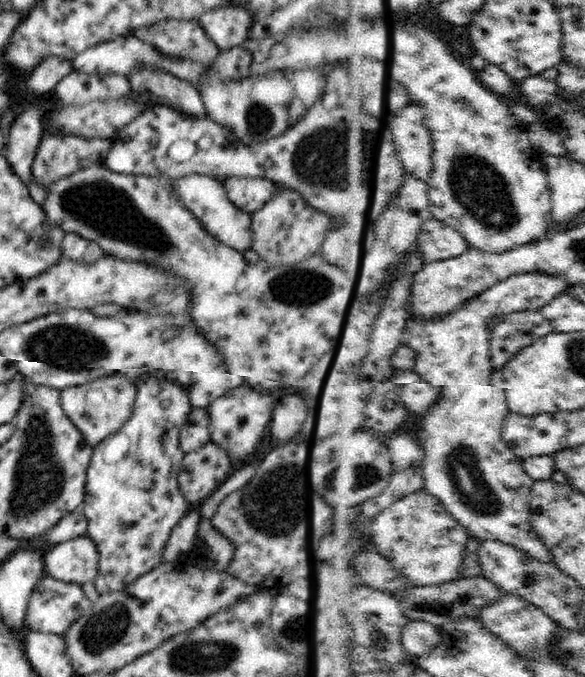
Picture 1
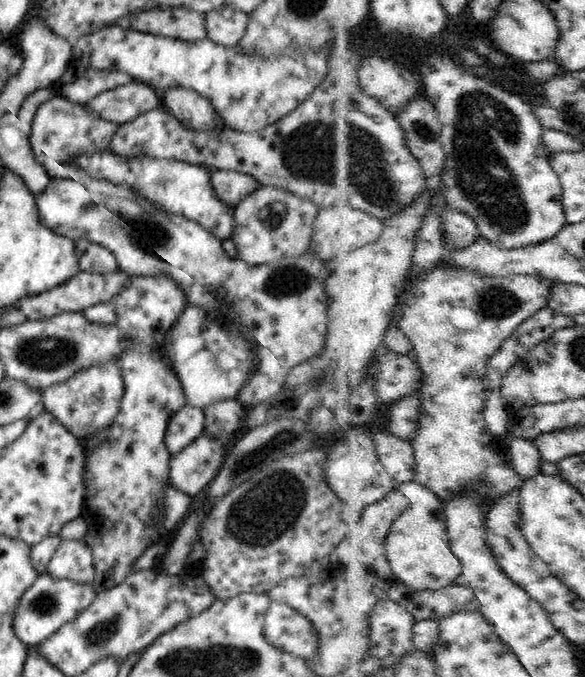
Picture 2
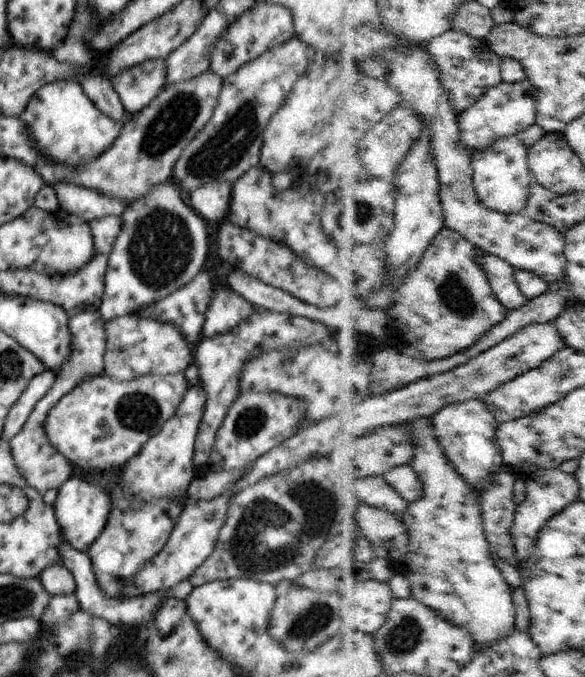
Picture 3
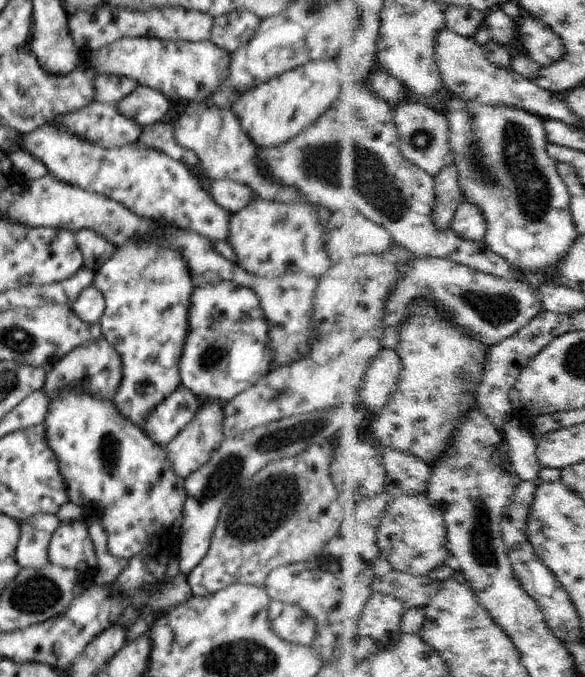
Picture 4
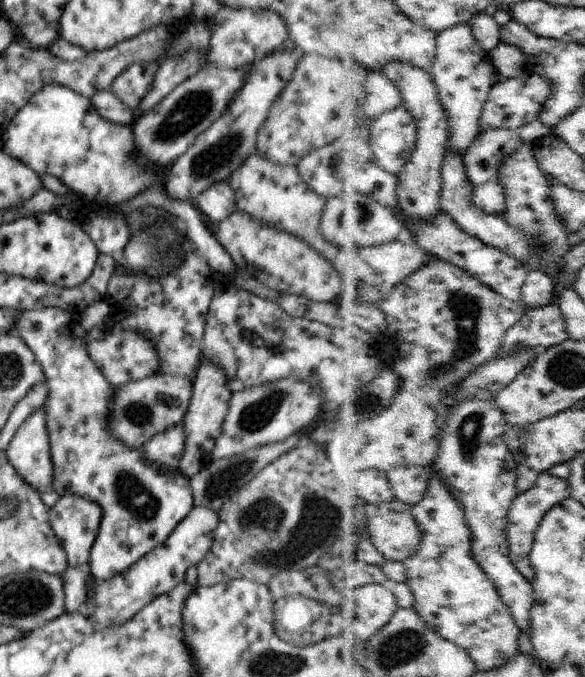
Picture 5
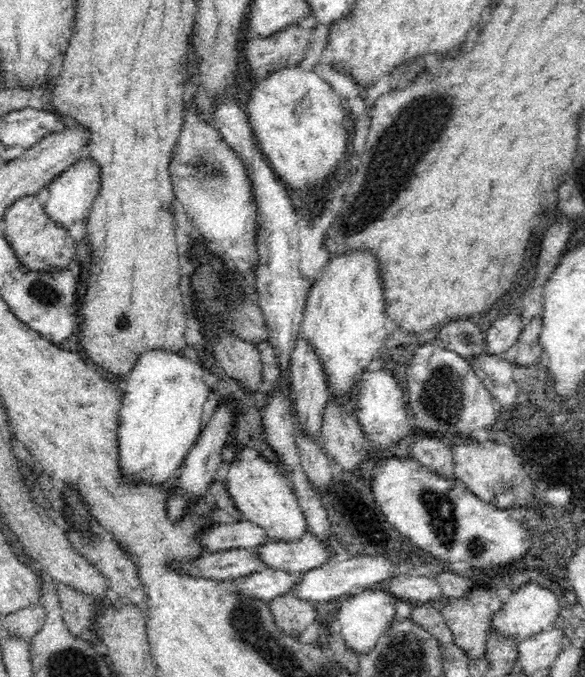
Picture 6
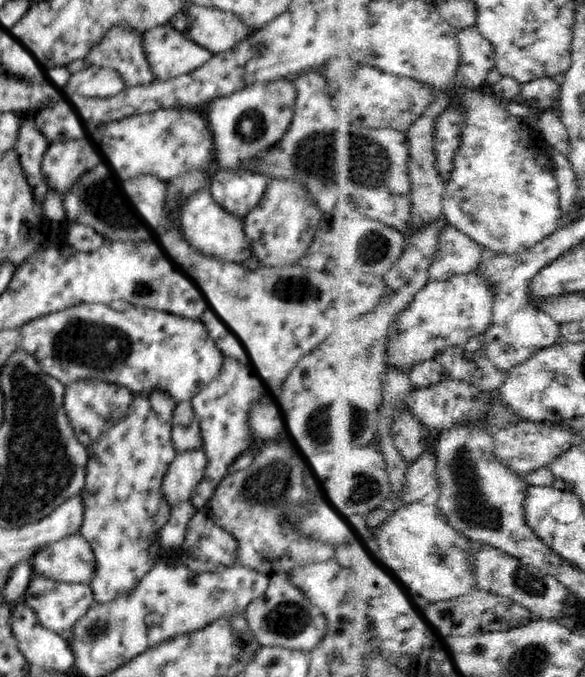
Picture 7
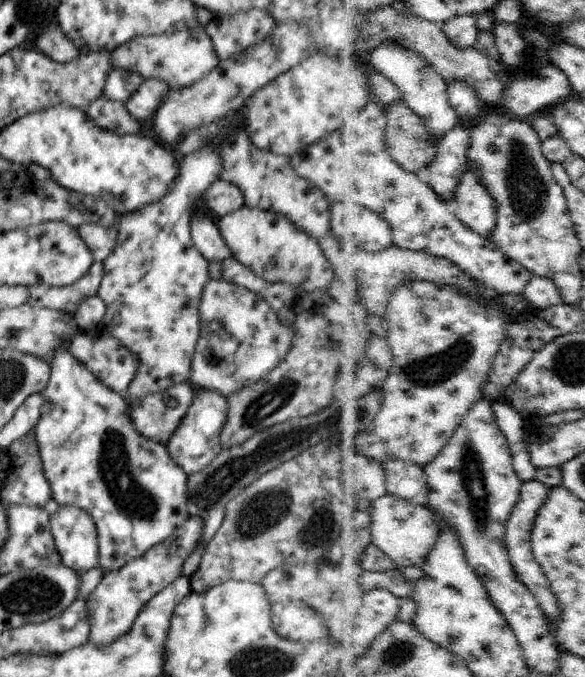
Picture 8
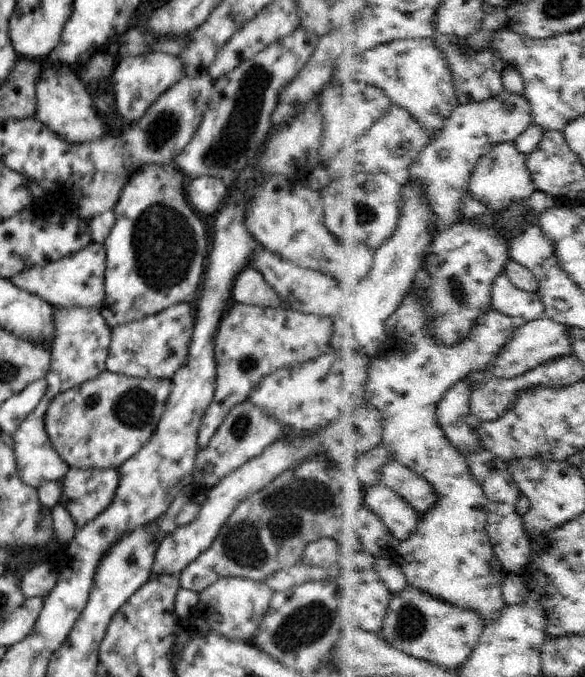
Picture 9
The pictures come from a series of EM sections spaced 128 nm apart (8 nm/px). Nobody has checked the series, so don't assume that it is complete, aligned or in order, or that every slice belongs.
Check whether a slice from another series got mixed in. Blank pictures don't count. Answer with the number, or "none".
6

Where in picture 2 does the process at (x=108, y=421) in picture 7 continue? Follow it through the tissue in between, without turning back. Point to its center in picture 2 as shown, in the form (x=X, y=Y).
(x=88, y=403)

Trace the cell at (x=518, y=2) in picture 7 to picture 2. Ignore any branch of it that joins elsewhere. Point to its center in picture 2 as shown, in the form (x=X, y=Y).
(x=526, y=28)

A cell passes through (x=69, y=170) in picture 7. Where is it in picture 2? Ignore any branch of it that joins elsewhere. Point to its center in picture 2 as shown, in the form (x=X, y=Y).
(x=62, y=130)

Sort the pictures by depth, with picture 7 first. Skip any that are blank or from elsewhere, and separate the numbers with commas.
7, 1, 2, 4, 8, 5, 3, 9

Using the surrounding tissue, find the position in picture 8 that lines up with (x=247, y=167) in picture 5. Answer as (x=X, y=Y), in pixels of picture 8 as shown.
(x=247, y=167)

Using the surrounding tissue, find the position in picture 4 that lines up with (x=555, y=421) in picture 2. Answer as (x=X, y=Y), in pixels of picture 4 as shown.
(x=561, y=428)

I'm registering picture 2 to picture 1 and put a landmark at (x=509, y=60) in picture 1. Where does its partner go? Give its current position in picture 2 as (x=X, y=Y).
(x=518, y=54)

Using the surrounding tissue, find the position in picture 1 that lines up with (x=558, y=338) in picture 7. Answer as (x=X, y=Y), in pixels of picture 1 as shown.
(x=547, y=333)

